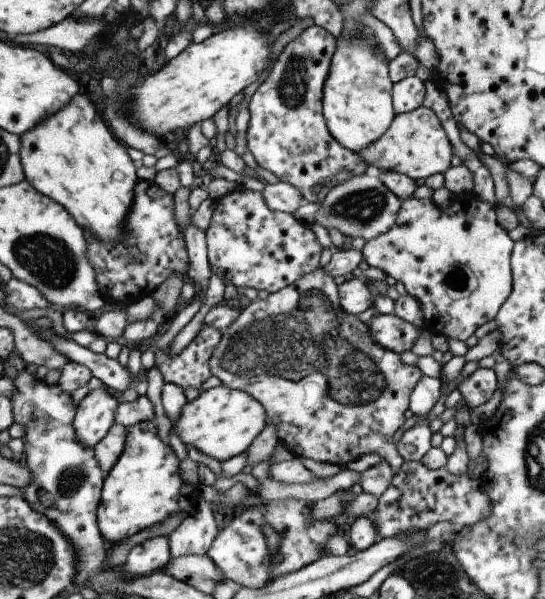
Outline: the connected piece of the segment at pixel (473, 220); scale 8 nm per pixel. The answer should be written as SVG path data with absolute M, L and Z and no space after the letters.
M471 192L453 194L446 206L433 204L430 198L408 198L401 202L395 224L386 233L364 243L359 251L370 267L378 267L385 275L400 281L408 295L417 299L422 310L422 327L432 334L442 334L460 341L486 321L494 319L511 292L511 237L494 217L494 206L479 200Z

